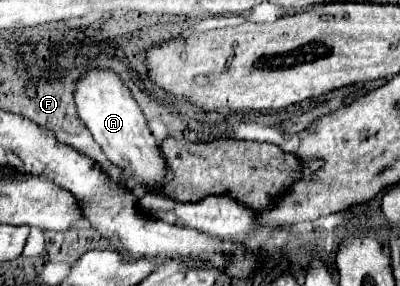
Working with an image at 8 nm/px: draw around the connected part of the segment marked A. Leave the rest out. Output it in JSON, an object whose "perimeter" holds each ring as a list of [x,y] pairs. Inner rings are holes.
{"perimeter":[[[106,68],[90,70],[76,84],[74,100],[76,100],[80,120],[86,124],[86,128],[90,130],[94,140],[102,146],[108,160],[114,166],[122,168],[126,174],[136,176],[142,184],[146,184],[150,188],[152,194],[164,194],[162,188],[168,182],[166,180],[168,166],[160,152],[160,144],[148,130],[148,124],[146,124],[146,118],[144,118],[140,106],[130,96],[130,90],[124,86],[124,82],[118,78],[118,74],[112,70],[106,70]]]}

